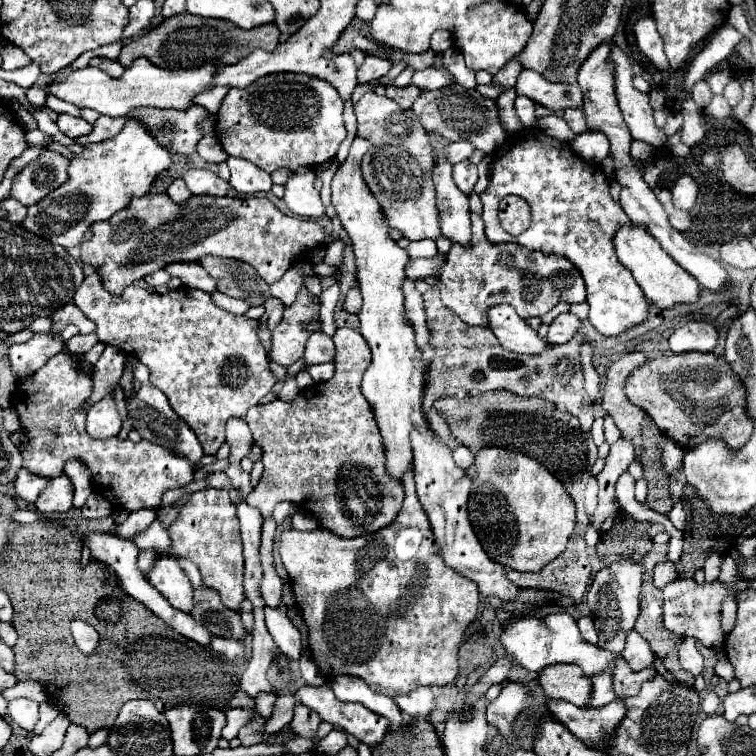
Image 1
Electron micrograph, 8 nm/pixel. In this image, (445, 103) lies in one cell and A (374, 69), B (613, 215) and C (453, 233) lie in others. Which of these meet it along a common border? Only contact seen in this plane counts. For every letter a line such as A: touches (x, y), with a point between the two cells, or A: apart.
A: apart
B: touches (500, 144)
C: touches (439, 133)

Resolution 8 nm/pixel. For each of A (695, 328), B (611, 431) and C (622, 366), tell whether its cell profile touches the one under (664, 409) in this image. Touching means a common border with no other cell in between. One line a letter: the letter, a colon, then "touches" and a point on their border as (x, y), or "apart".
A: touches (693, 350)
B: apart
C: touches (626, 394)

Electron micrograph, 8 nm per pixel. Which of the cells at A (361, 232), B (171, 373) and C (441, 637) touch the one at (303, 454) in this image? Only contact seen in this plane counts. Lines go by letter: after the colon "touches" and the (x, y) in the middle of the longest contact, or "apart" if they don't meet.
A: touches (372, 409)
B: touches (250, 408)
C: touches (373, 532)

